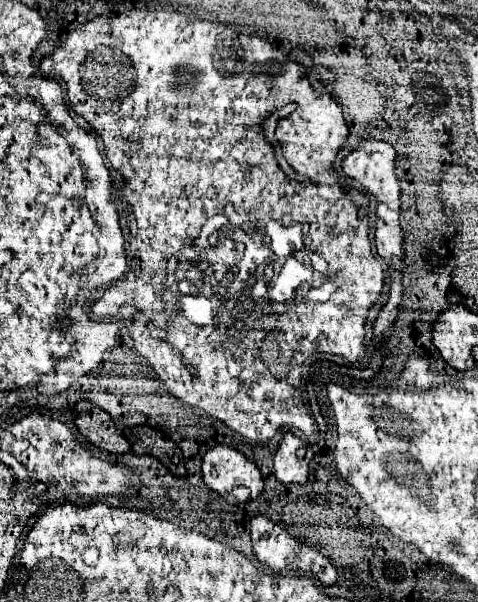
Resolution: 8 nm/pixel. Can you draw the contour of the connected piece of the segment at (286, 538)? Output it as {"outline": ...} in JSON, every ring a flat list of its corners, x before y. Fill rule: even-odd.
{"outline":[[256,512,250,518,250,530,252,530,252,546,254,546,258,560,262,564,268,564,270,568,274,568,274,572,302,570,304,574,312,574,322,586,332,586,338,580,338,572,334,572,334,566,322,552,296,540,296,536,292,536,286,528,282,528,276,520,272,520,272,516,268,516,264,512]]}

